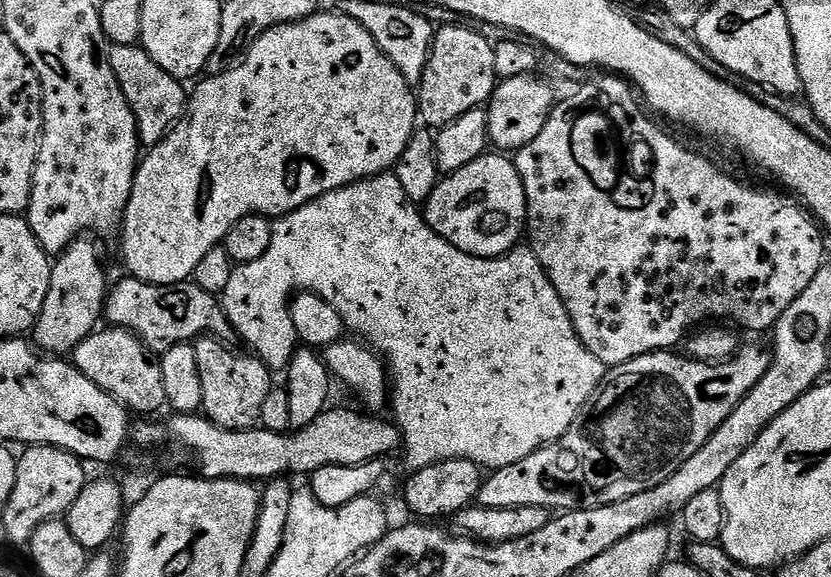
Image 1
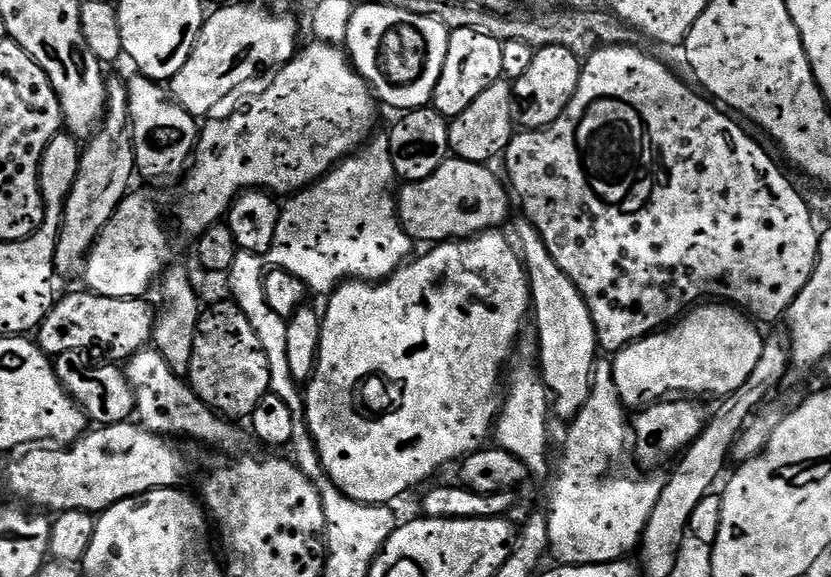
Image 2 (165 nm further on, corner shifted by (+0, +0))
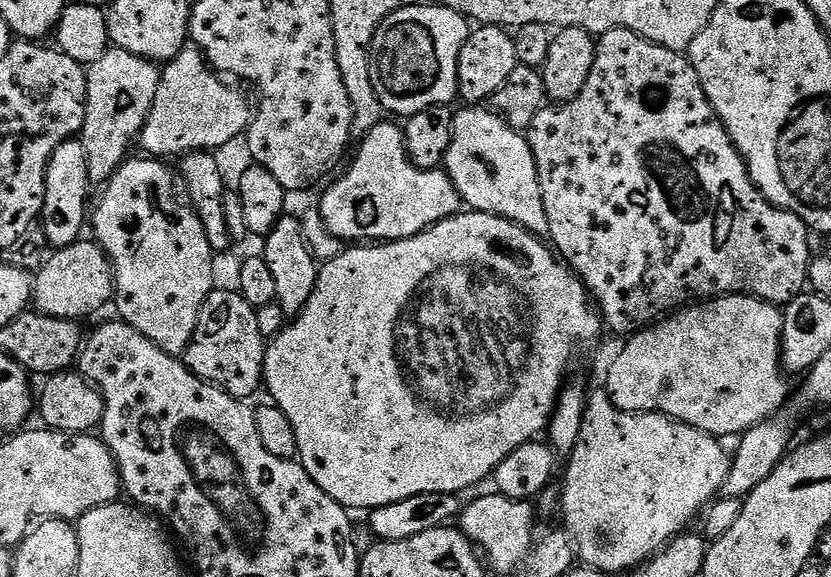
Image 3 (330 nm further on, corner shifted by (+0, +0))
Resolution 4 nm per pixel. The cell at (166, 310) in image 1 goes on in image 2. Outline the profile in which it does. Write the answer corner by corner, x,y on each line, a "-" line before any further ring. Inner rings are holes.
79,290
80,292
72,292
69,296
61,295
59,299
57,299
56,304
50,310
50,314
46,314
44,316
43,322
40,324
38,329
38,343
40,349
49,356
49,358
55,358
61,356
62,354
66,354
67,352
78,352
83,353
85,350
92,350
88,348
108,348
112,344
112,348
116,352
121,352
124,358
132,356
135,352
140,351
142,348
149,347
150,341
154,336
154,329
156,326
156,322
158,319
157,313
154,311
152,313
152,308
147,304
147,299
144,298
126,298
123,300
122,298
106,298
102,294
98,294
97,292
90,292
87,290

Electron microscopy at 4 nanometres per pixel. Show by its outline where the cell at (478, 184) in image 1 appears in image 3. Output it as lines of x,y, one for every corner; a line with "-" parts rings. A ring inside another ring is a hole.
381,126
370,130
359,144
348,173
331,181
318,206
337,239
360,242
365,236
368,242
405,240
461,211
460,194
447,171
418,168
408,159
403,131

